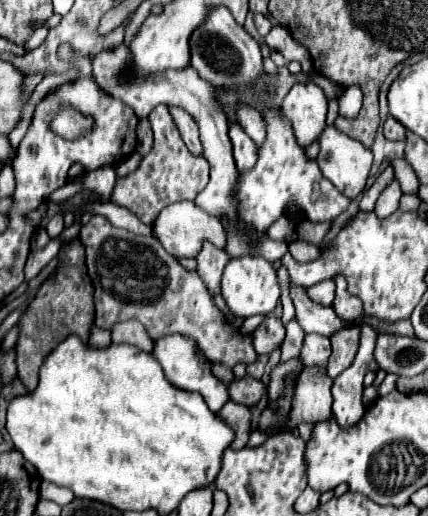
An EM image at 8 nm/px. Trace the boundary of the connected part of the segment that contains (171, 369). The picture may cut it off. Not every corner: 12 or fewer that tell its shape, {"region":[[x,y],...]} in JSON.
{"region":[[180,334],[154,342],[166,380],[198,392],[218,412],[228,388],[196,344]]}

